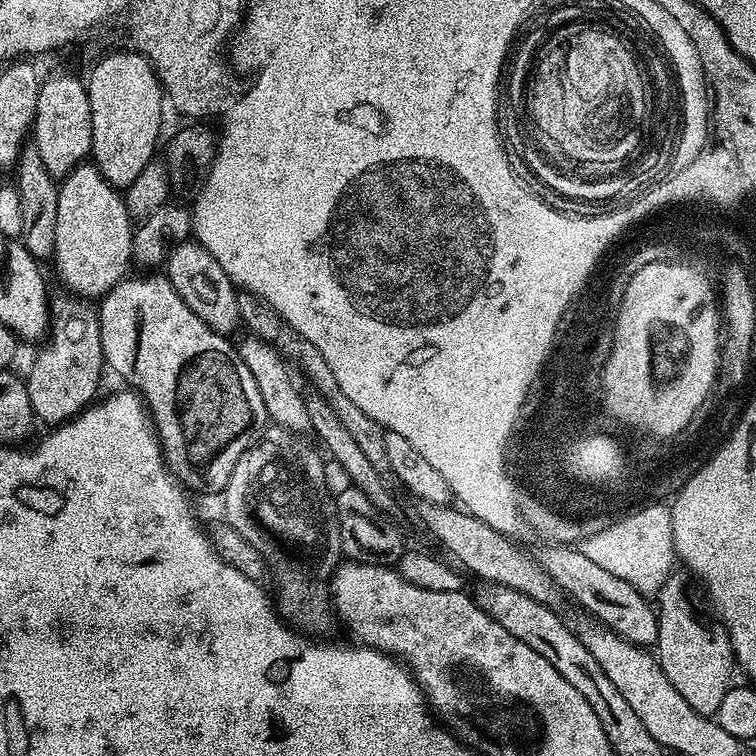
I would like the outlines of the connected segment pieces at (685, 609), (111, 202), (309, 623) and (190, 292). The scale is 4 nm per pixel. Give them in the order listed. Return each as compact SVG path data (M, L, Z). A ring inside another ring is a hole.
M680 571L680 572L679 572ZM687 571L669 572L666 582L658 593L658 638L654 645L655 655L660 661L670 686L694 706L696 712L703 716L712 716L722 706L722 698L734 684L732 668L737 667L736 657L732 655L732 643L728 631L719 619L707 616L696 609L692 601L692 592L688 589L690 576ZM712 619L712 620L711 620Z
M85 162L68 176L59 181L58 223L54 229L54 250L51 259L56 260L56 272L65 284L67 291L81 298L102 298L118 282L129 275L128 266L132 261L132 235L134 221L129 216L124 197L117 189L108 184L95 164Z
M265 427L259 433L258 439L242 454L242 458L238 458L234 474L230 474L230 482L222 493L223 519L242 538L248 540L250 546L257 548L258 554L267 564L270 580L272 578L276 583L274 603L277 612L293 628L308 634L320 634L316 632L330 631L332 620L334 621L329 581L336 570L338 560L337 557L327 556L324 552L315 552L315 548L316 544L339 545L340 527L333 497L329 496L324 485L324 460L317 445L308 439L307 435L285 428Z
M179 241L173 245L164 263L164 274L186 306L216 333L230 336L236 328L239 329L241 320L235 284L217 259L196 241Z

